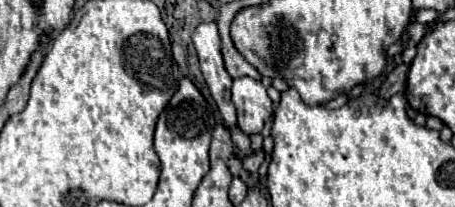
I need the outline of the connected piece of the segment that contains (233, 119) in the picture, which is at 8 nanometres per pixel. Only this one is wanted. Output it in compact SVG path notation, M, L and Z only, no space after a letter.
M215 21L211 23L201 23L195 33L193 33L193 45L197 49L199 61L201 61L201 71L207 81L207 87L225 119L225 125L237 127L237 111L235 105L231 103L231 83L233 79L227 75L223 57L221 57L221 47L219 47L219 33Z

